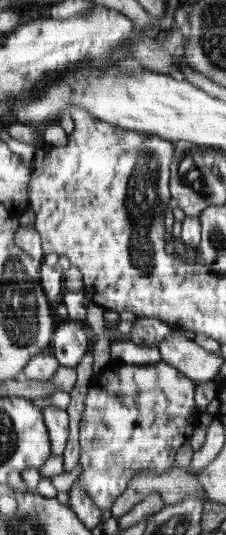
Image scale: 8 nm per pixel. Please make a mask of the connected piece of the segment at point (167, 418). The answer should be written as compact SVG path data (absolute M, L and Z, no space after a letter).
M158 361L150 365L120 364L113 362L102 370L88 387L80 420L80 477L74 485L90 496L100 511L111 511L114 502L130 486L130 481L140 471L154 475L166 473L176 456L176 450L192 436L198 424L194 406L194 382L177 367Z

